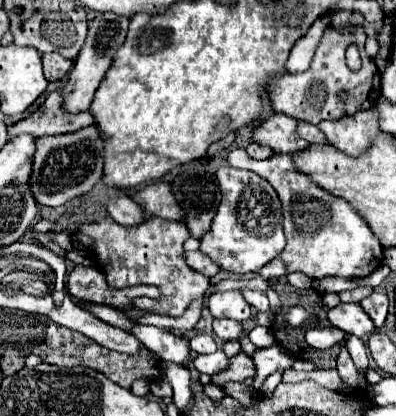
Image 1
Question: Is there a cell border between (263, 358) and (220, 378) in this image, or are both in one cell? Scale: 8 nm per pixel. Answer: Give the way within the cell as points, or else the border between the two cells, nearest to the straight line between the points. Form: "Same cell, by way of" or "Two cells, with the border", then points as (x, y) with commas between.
Two cells, with the border (249, 383), (253, 379), (253, 374), (255, 374), (255, 368), (253, 368), (253, 361), (251, 356)

